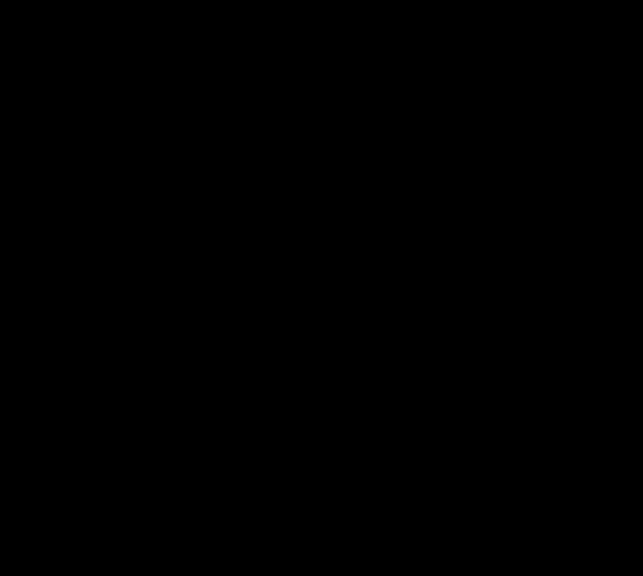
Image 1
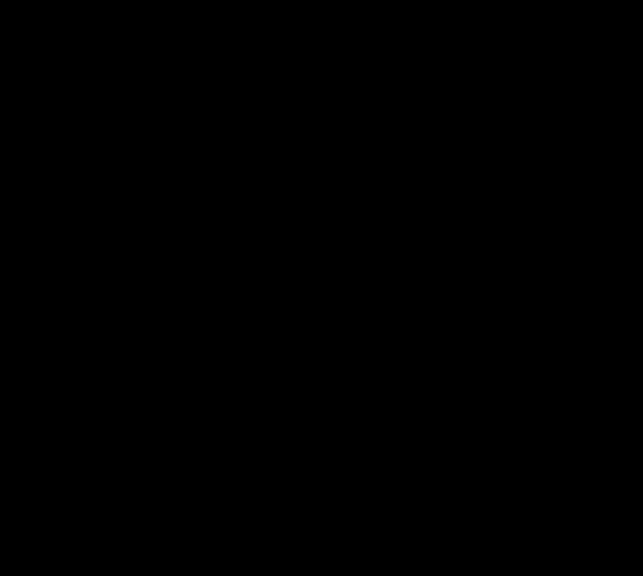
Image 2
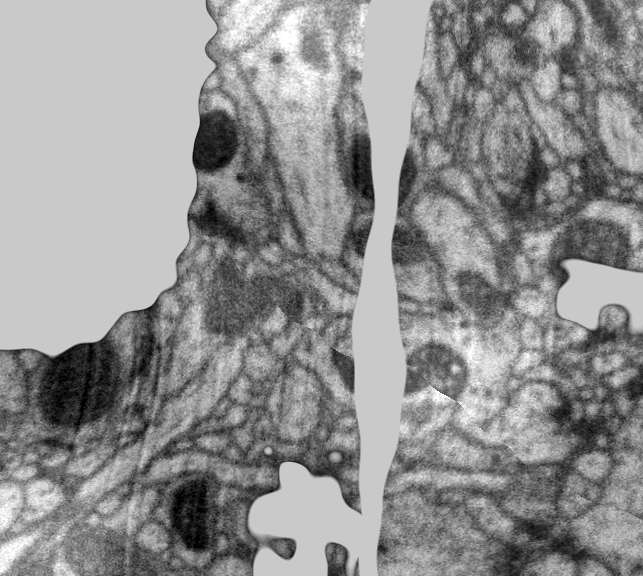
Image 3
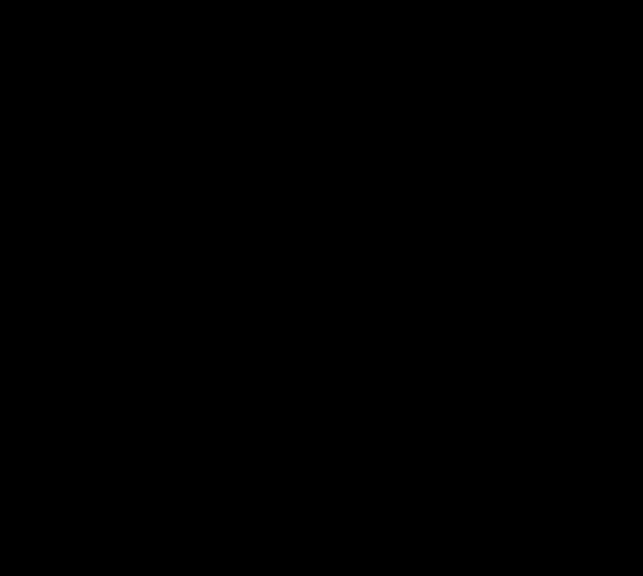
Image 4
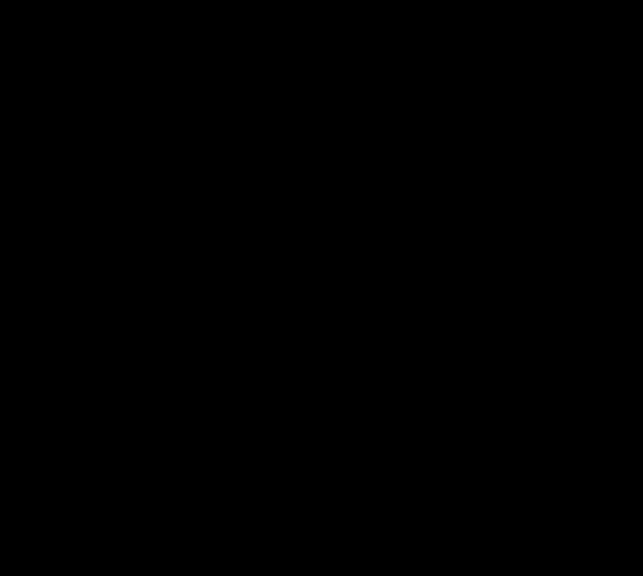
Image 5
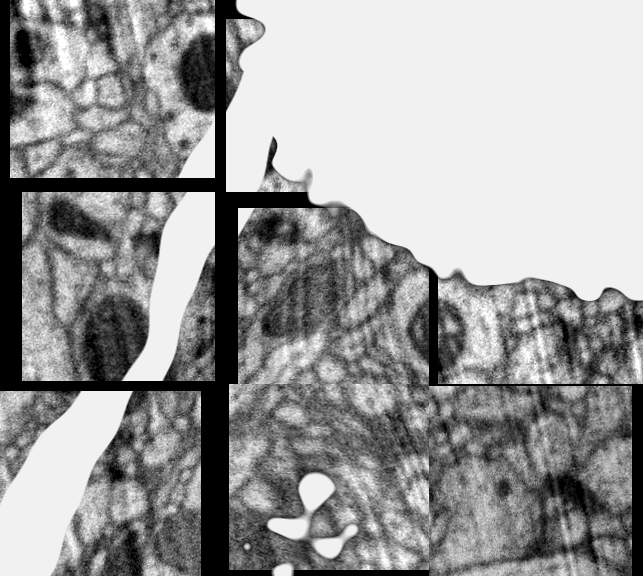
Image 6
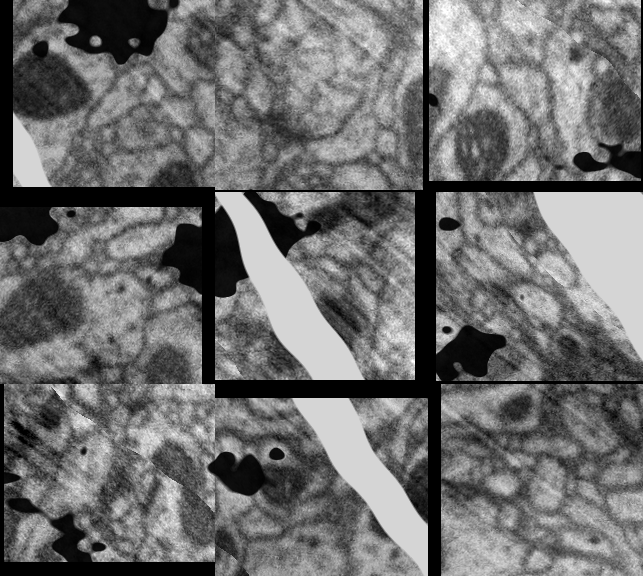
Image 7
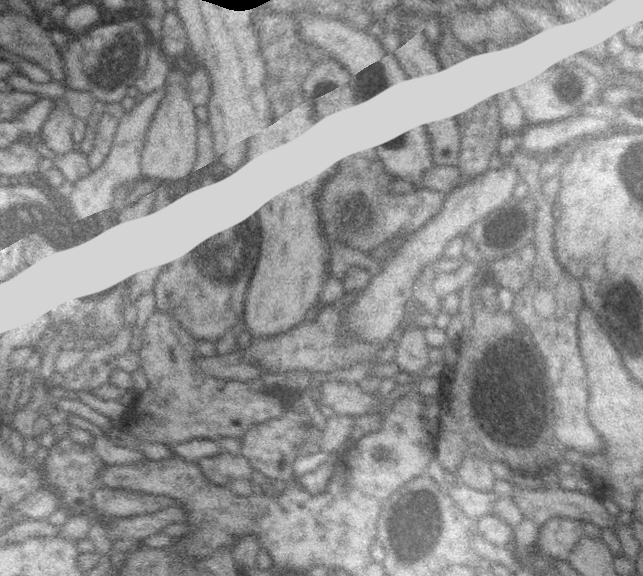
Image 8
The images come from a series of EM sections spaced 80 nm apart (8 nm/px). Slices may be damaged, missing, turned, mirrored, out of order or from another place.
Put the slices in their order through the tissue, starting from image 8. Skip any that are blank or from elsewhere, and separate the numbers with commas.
8, 3, 6, 7

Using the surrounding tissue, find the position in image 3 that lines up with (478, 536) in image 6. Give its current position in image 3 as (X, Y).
(405, 566)

